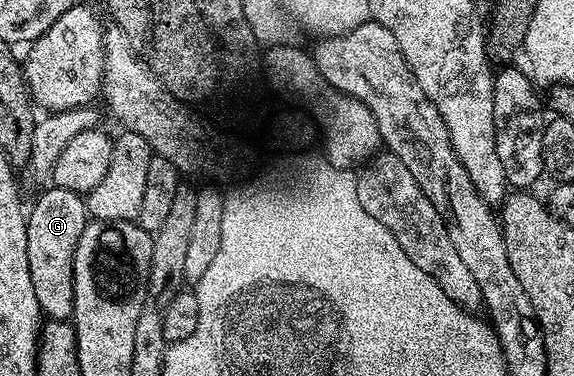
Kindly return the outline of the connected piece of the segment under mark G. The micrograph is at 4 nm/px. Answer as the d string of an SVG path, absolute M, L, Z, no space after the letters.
M49 185L30 206L26 217L26 258L30 260L30 280L34 283L34 294L38 296L40 311L45 319L53 322L67 322L74 312L74 252L82 232L88 227L90 215L85 195L70 192L70 188Z

